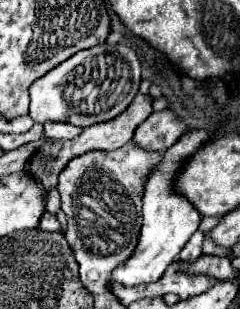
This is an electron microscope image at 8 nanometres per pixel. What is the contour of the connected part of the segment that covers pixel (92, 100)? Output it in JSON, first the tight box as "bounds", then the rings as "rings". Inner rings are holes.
{"bounds":[30,45,140,127],"rings":[[[96,45],[78,51],[60,67],[48,71],[48,75],[36,79],[30,87],[30,117],[36,123],[46,121],[66,121],[78,127],[90,127],[94,123],[110,121],[120,115],[134,95],[138,93],[140,61],[134,51],[126,45]],[[84,67],[84,69],[82,69]]]}

